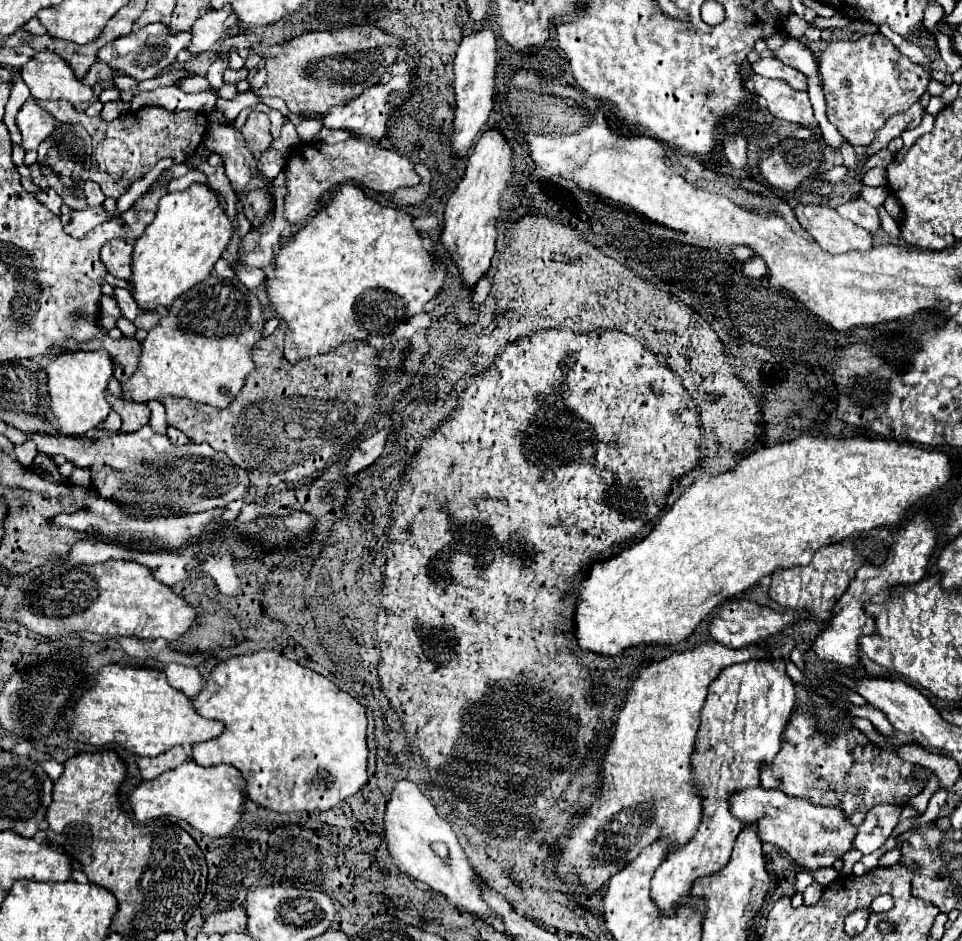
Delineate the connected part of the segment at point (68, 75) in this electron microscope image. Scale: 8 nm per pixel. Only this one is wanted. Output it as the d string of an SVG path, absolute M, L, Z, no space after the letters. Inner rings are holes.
M49 50L35 52L19 72L35 100L67 100L71 104L79 104L93 98L91 86L77 80L69 64Z

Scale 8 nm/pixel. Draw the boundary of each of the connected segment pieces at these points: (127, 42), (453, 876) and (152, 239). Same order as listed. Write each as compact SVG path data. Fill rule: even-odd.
M149 24L137 32L131 32L129 36L121 36L115 42L109 42L97 52L97 62L107 64L113 72L121 76L129 76L133 80L147 80L159 76L161 70L165 70L169 64L175 62L175 56L179 50L189 44L189 32L171 34L165 24Z
M399 780L389 794L387 810L385 810L385 844L395 860L395 864L407 872L411 878L425 882L431 890L441 892L451 904L463 906L473 914L485 914L485 902L481 900L481 892L477 888L479 876L471 868L469 858L465 856L463 848L457 842L455 832L451 826L437 816L433 804L423 796L417 784L409 780ZM431 842L445 842L449 846L449 860L443 862L433 850Z
M193 184L183 192L167 192L159 200L155 212L157 214L153 222L135 240L135 246L131 252L131 278L129 278L131 296L137 302L139 310L143 312L167 308L177 296L181 296L181 292L187 292L189 288L205 280L211 274L213 264L221 258L233 234L233 224L219 206L219 194L201 184Z

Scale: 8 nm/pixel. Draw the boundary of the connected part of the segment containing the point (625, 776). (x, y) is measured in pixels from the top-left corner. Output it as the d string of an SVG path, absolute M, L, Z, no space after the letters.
M705 642L641 670L613 724L613 736L601 760L597 800L571 828L557 856L557 878L575 884L573 894L595 894L623 866L635 860L641 848L667 838L671 848L685 846L701 824L701 796L689 784L689 758L695 748L699 714L709 684L731 664L771 658L765 648L739 650Z

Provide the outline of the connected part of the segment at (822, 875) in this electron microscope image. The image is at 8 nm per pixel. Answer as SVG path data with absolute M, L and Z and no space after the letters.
M832 867L821 868L813 871L814 881L820 883L823 887L829 886L831 882L834 882L839 878L840 874L835 871Z

